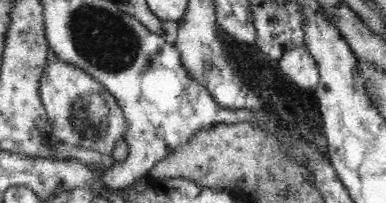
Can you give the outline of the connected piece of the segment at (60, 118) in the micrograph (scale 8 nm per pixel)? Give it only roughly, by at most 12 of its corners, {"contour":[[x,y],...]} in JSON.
{"contour":[[57,57],[40,97],[60,142],[110,155],[127,124],[101,82]]}

